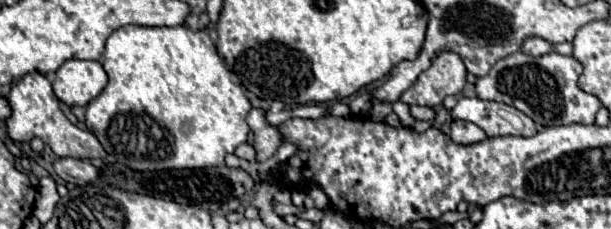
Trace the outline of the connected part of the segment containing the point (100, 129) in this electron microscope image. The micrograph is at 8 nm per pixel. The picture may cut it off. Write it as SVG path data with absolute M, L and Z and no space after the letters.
M185 24L173 28L121 26L107 38L103 68L109 82L103 92L87 104L85 124L115 162L133 170L209 168L223 164L225 154L247 140L249 126L245 116L251 104L241 86L231 82L231 72L211 40L211 26L203 30L191 30Z

